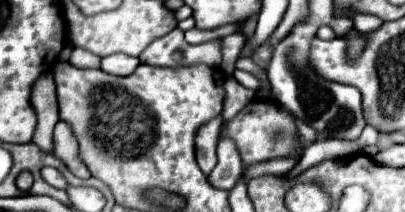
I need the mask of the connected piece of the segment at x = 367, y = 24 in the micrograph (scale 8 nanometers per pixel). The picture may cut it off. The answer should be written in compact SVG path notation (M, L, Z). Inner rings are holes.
M355 16L355 28L359 32L375 32L379 26L383 24L383 20L375 18L375 16Z

